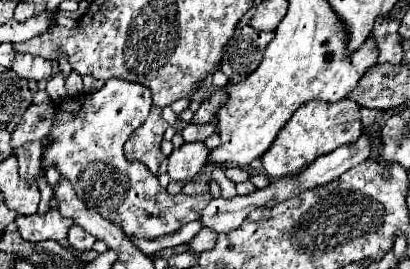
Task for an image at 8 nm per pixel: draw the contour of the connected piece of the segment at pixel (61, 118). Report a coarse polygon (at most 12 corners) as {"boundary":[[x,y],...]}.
{"boundary":[[110,78],[54,106],[42,146],[86,206],[154,240],[210,194],[170,196],[124,142],[152,106]]}

